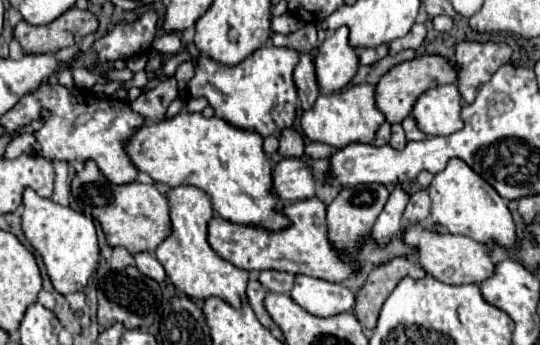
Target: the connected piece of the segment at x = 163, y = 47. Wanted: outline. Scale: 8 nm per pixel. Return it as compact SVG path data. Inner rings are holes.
M161 33L159 37L155 37L155 43L152 43L153 49L163 51L167 55L175 55L181 47L181 41L177 37L177 33Z

